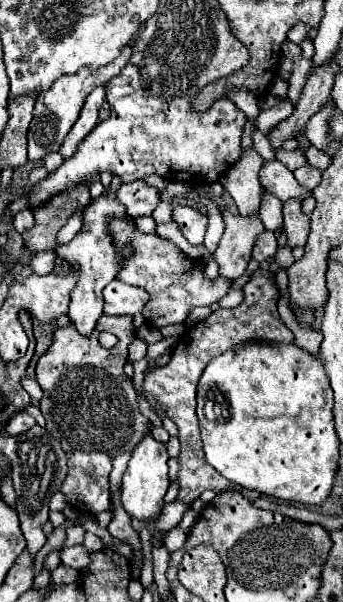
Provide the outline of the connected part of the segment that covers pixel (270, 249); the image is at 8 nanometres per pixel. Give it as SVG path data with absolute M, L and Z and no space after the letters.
M263 230L257 240L255 240L255 246L251 250L251 256L257 260L257 262L263 262L263 260L269 260L273 258L277 252L277 238L271 230Z

